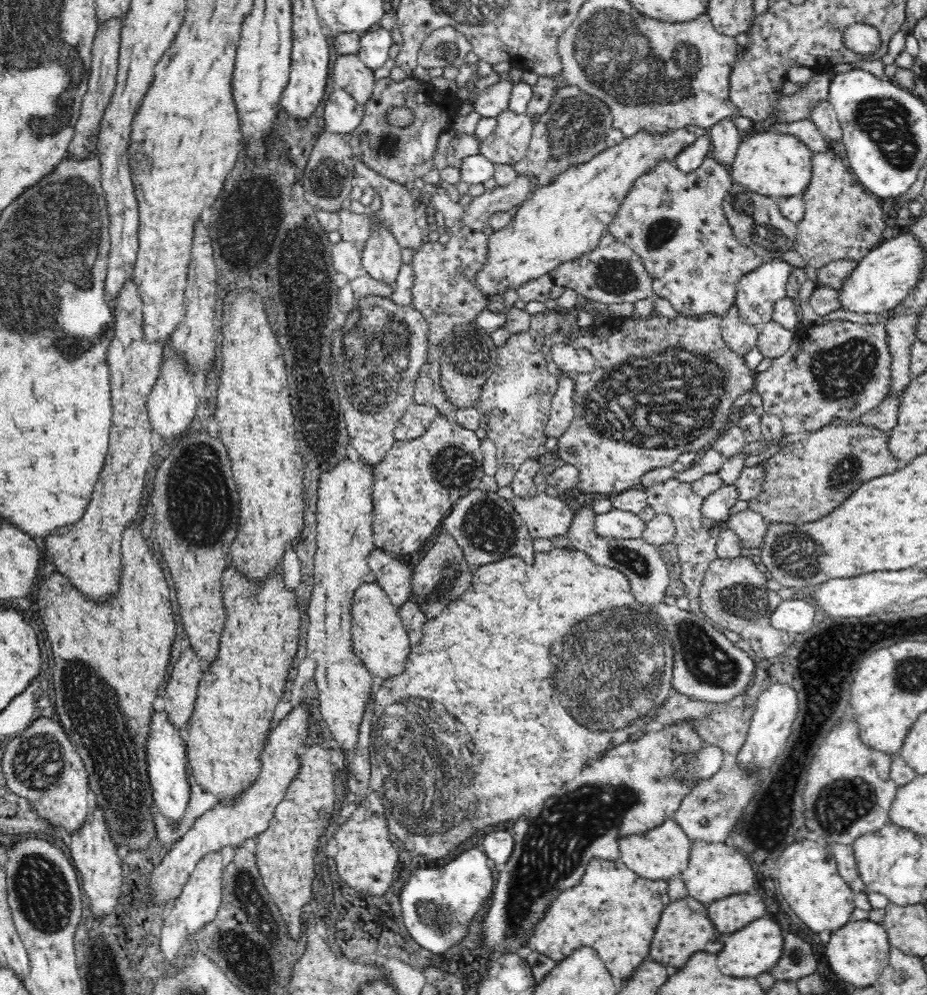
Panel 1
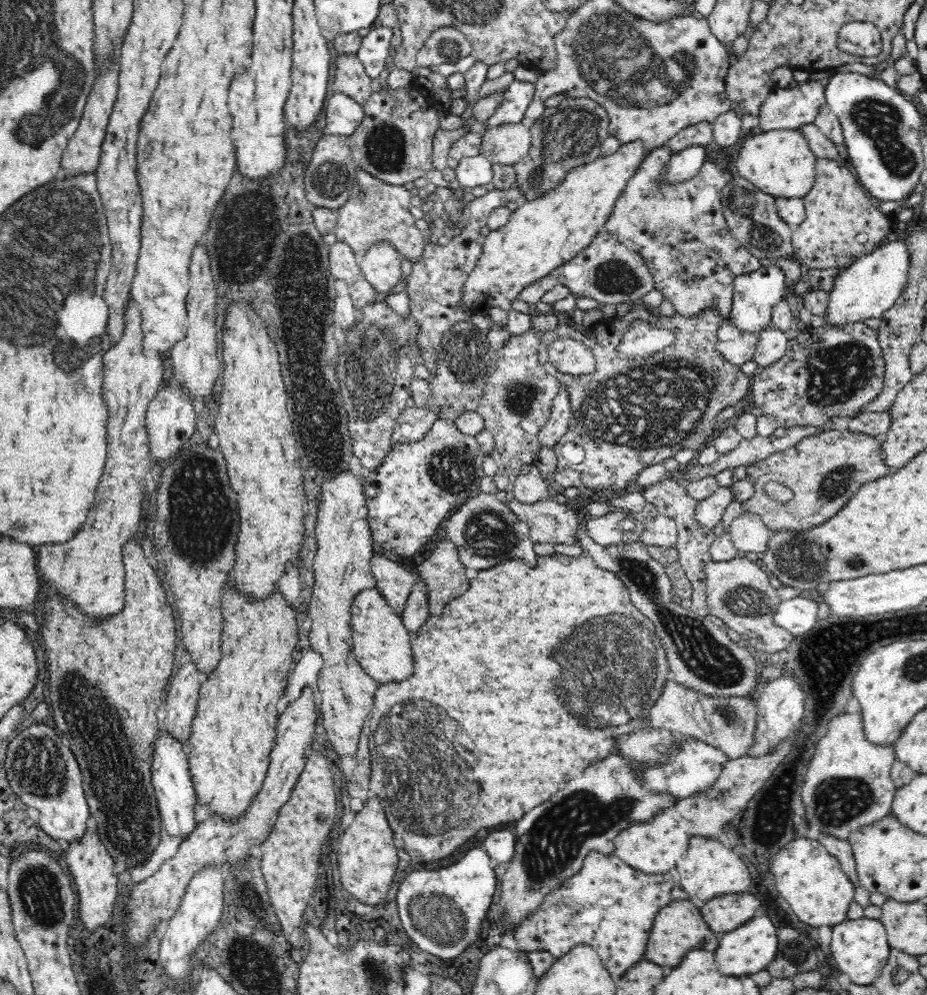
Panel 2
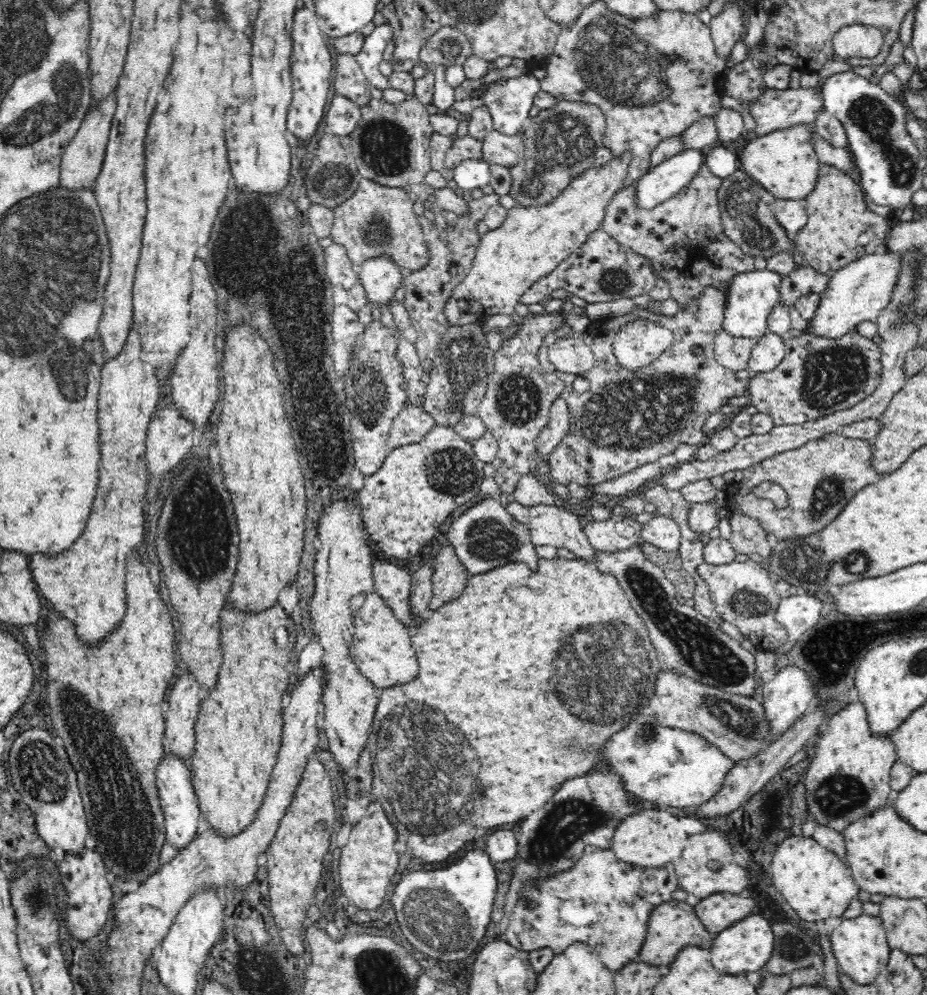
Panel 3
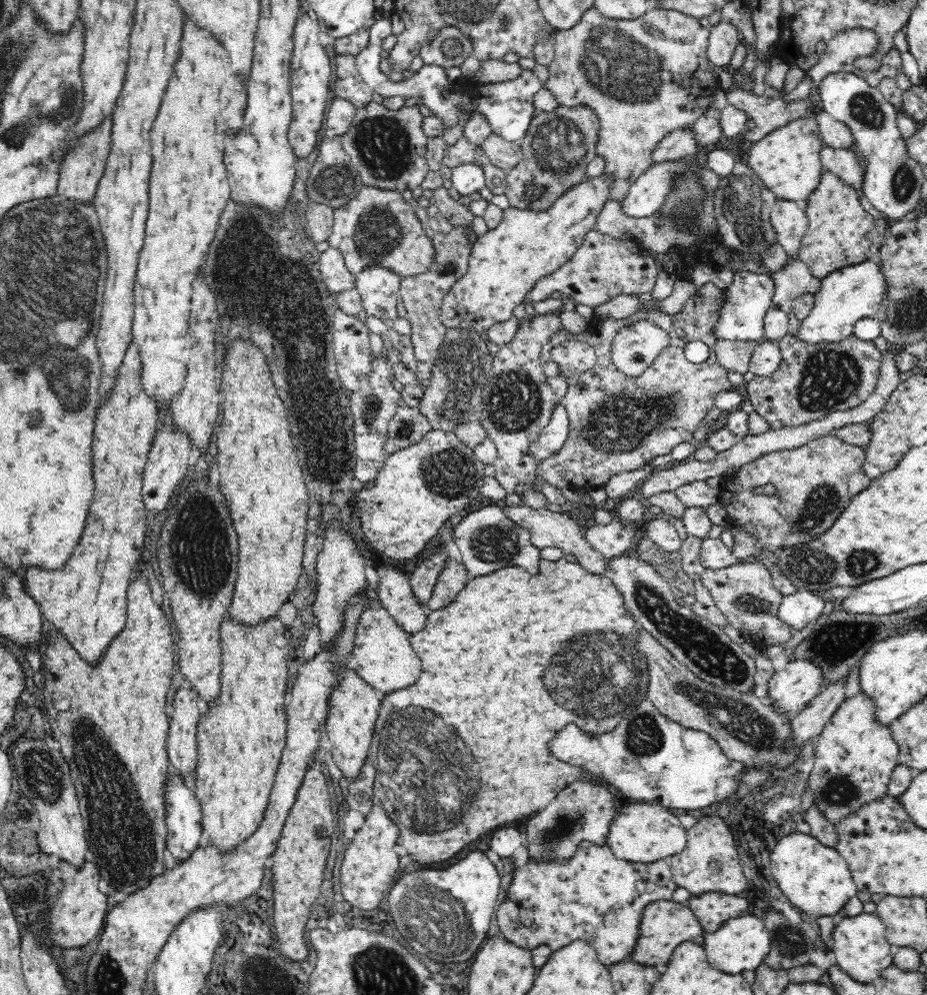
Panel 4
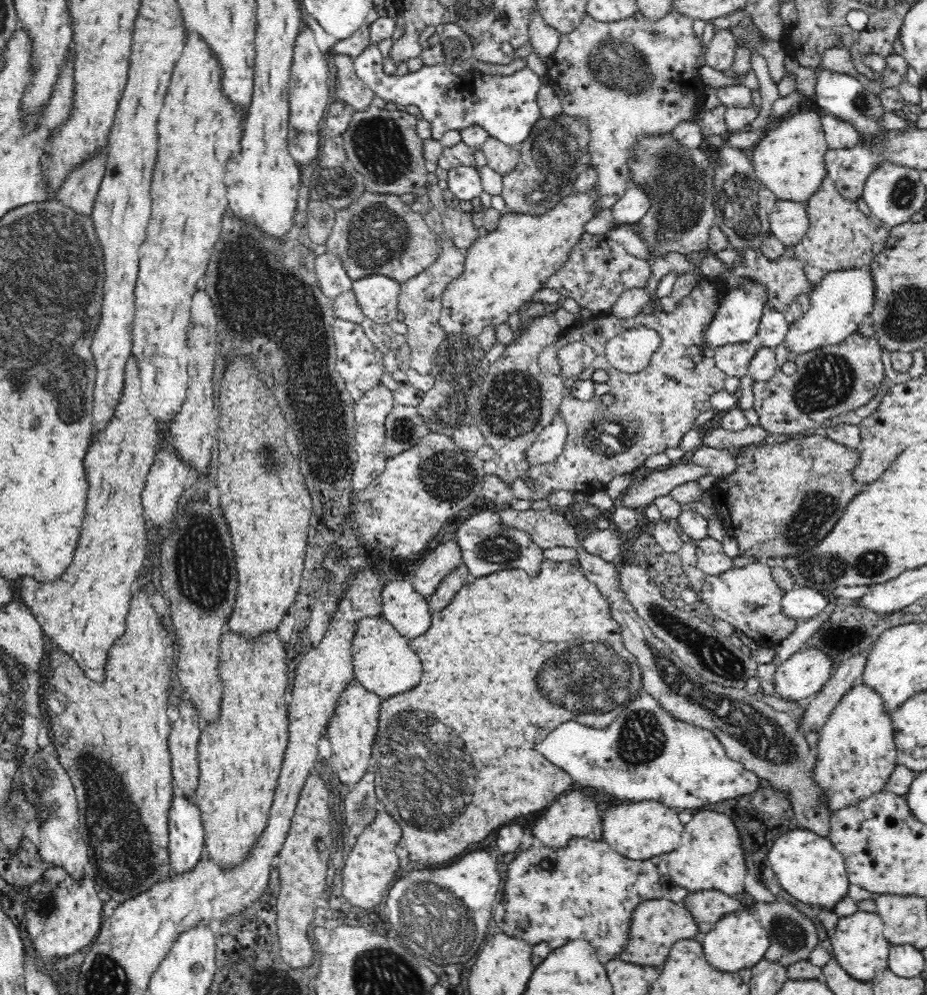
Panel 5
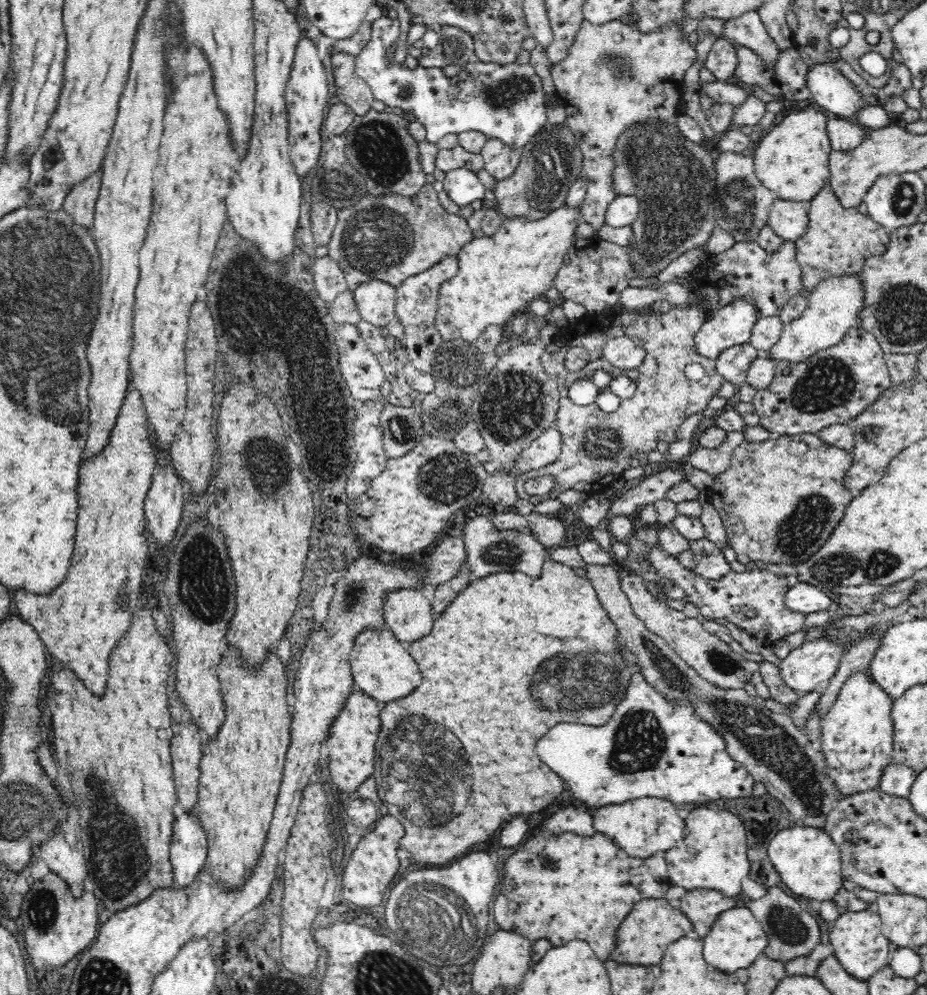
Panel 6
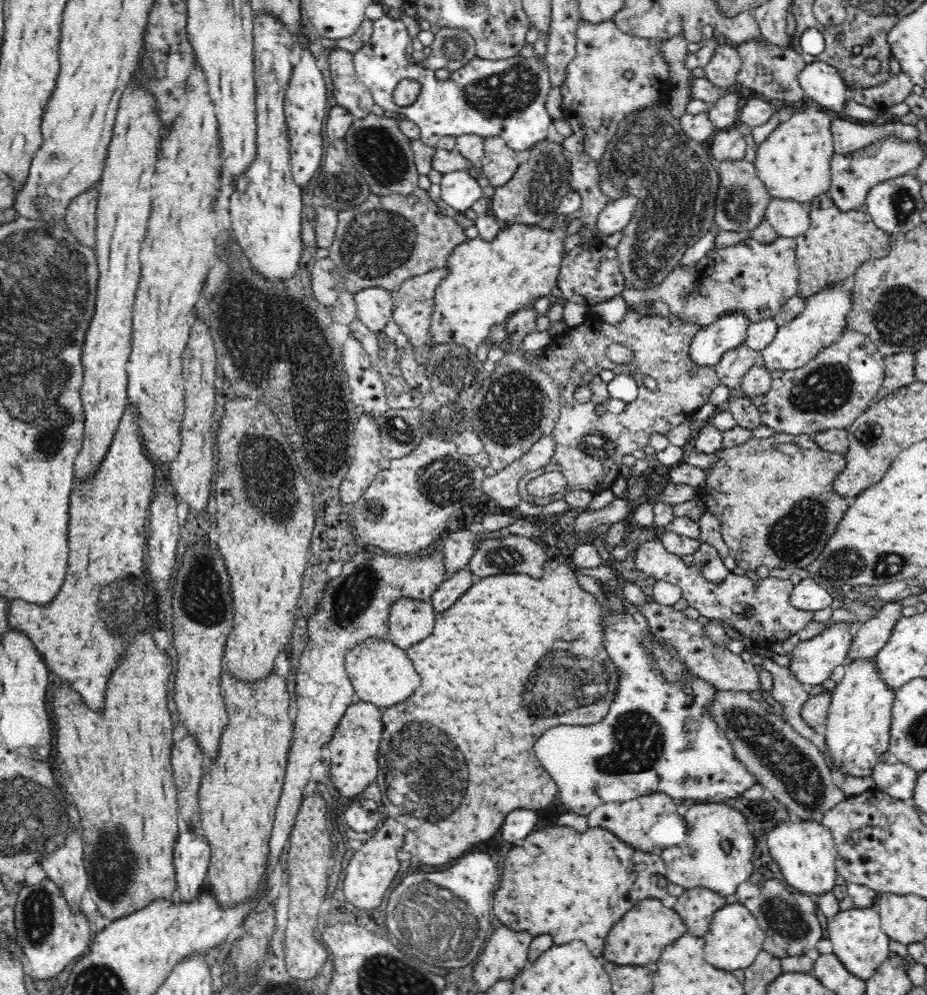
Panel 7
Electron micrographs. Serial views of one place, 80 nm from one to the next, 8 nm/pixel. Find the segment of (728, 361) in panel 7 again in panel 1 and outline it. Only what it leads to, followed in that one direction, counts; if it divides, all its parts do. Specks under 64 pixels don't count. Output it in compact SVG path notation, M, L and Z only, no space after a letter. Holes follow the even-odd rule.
M735 302L720 317L723 340L731 350L744 355L757 345L760 326L754 323L746 323Z

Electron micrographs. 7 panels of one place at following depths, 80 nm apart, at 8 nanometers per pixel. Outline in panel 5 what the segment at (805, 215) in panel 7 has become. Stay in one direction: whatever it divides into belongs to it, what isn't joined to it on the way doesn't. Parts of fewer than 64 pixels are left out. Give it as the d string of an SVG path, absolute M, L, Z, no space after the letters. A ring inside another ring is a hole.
M777 199L769 215L769 224L773 236L782 242L785 248L795 249L795 245L809 230L807 204Z

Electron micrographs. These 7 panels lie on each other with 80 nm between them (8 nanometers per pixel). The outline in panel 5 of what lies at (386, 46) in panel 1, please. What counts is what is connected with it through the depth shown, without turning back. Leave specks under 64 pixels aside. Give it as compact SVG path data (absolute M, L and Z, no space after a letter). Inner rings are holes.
M378 17L369 25L370 44L355 58L356 74L368 89L386 102L417 106L422 118L432 121L434 139L440 139L444 132L458 132L470 125L478 124L494 138L512 147L520 147L536 119L541 116L536 102L541 82L536 72L526 67L512 76L486 76L471 69L462 75L456 75L446 66L424 65L419 70L402 76L388 75L382 70L384 58L378 49L378 43L392 38L395 25L394 17Z

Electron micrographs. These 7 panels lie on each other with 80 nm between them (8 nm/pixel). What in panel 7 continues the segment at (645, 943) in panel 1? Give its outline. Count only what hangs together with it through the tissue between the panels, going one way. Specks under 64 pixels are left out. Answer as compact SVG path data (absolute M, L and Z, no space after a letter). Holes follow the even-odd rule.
M547 827L544 830L529 834L528 838L524 838L522 846L516 846L508 852L506 856L506 862L504 862L504 872L502 872L502 880L500 880L500 886L496 890L496 898L493 898L493 908L496 918L500 920L501 926L505 926L510 930L516 932L528 932L532 937L536 937L542 934L549 934L553 938L554 945L566 944L570 940L584 940L588 944L588 948L592 950L592 954L596 956L602 956L606 952L606 938L610 934L610 930L614 928L614 924L628 912L636 903L642 899L664 899L668 896L666 886L668 886L667 870L662 859L662 854L657 852L637 852L632 850L628 845L624 845L623 842L617 840L611 832L604 831L604 829L590 828L586 832L574 831L568 829L568 827Z

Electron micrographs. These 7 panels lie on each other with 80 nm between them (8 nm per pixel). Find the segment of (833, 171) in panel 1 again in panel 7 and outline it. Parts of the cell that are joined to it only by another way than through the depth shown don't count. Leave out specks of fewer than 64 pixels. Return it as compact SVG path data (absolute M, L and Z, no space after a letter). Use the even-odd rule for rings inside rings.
M829 191L813 198L808 212L809 230L795 239L795 255L800 268L798 290L802 297L816 294L825 284L855 275L863 262L882 258L889 253L890 235L879 228L867 213L857 209L842 211L830 197Z

